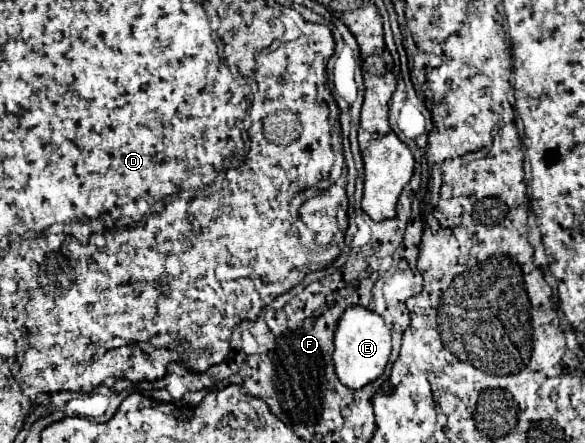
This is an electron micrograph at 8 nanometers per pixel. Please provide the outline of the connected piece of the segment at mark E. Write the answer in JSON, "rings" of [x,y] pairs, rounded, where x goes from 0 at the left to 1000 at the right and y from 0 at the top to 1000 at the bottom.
{"rings":[[[595,695],[571,754],[571,831],[581,853],[581,862],[602,880],[615,880],[653,849],[663,808],[667,808],[667,745],[660,740],[656,722],[626,695]]]}

